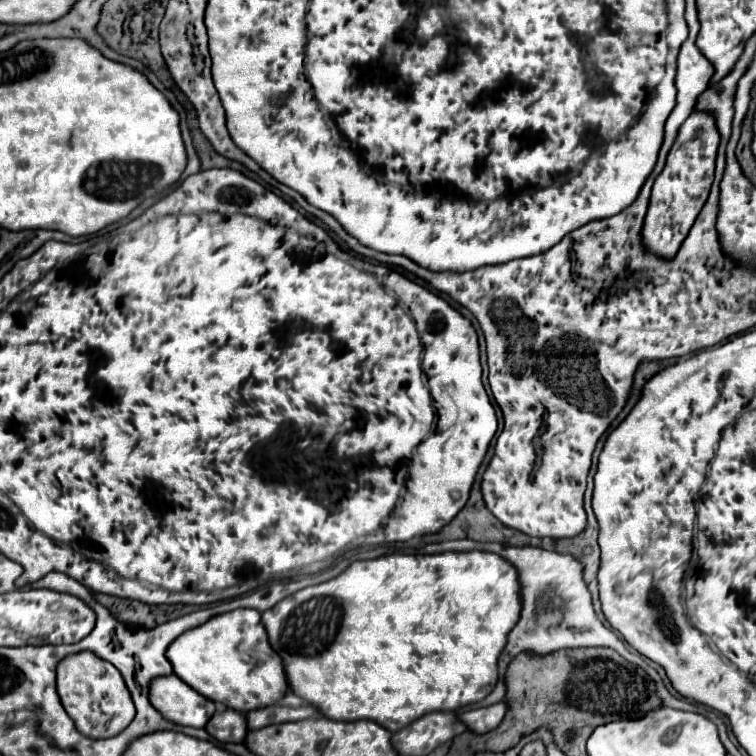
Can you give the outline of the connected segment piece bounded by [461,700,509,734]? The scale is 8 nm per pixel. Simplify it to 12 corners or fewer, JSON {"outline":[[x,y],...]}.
{"outline":[[507,702],[461,714],[469,730],[485,734],[499,726]]}

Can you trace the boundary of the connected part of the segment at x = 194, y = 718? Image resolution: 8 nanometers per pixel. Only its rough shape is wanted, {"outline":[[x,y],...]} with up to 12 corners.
{"outline":[[175,674],[151,682],[151,704],[179,726],[203,728],[215,704]]}

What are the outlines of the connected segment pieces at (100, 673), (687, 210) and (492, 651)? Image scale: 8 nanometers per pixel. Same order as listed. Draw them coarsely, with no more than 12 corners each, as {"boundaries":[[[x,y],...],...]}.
{"boundaries":[[[63,658],[57,692],[77,730],[117,736],[135,716],[119,670]],[[713,114],[681,124],[655,178],[643,242],[673,258],[713,184]],[[493,552],[389,554],[263,612],[331,720],[397,732],[495,688]]]}

